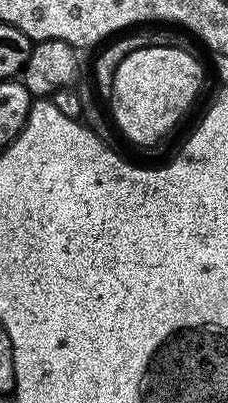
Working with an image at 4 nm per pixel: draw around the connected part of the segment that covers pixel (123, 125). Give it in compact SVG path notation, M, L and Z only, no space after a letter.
M173 45L142 47L118 63L110 94L111 120L132 141L156 141L160 133L170 132L183 119L184 112L195 103L203 81L204 69L192 51Z

